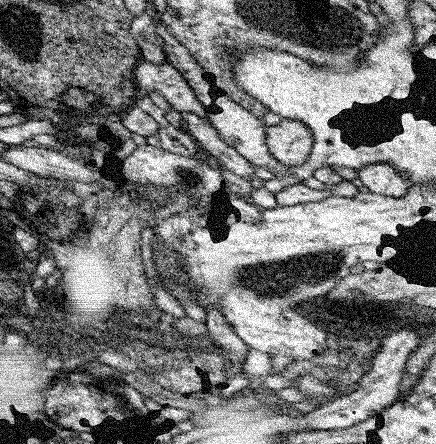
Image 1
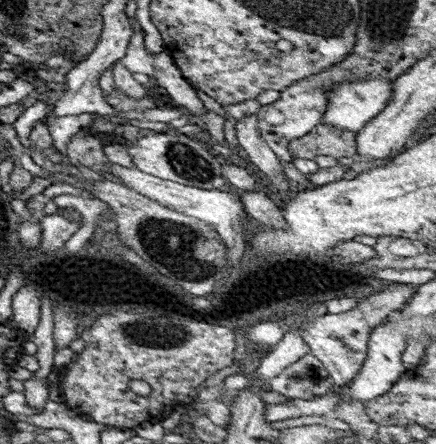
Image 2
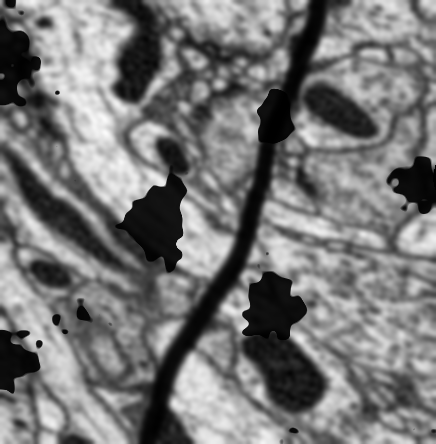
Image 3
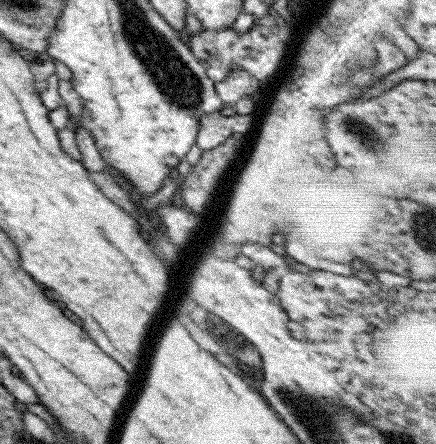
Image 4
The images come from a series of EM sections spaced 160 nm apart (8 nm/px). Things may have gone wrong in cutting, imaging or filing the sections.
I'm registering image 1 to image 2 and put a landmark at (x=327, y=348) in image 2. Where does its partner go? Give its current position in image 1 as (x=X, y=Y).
(x=322, y=367)

